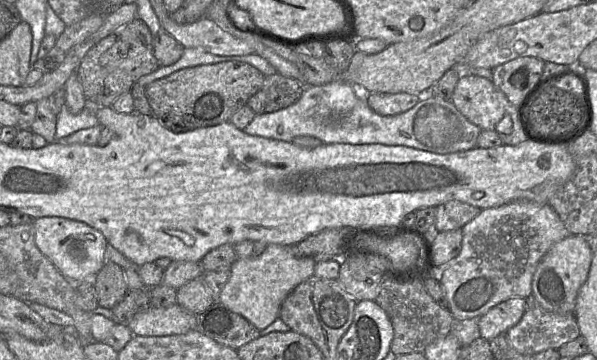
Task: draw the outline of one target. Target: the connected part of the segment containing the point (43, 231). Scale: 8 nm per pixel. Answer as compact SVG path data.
M41 217L33 219L33 227L37 248L75 285L92 280L106 263L107 240L99 230L84 222L64 217Z

